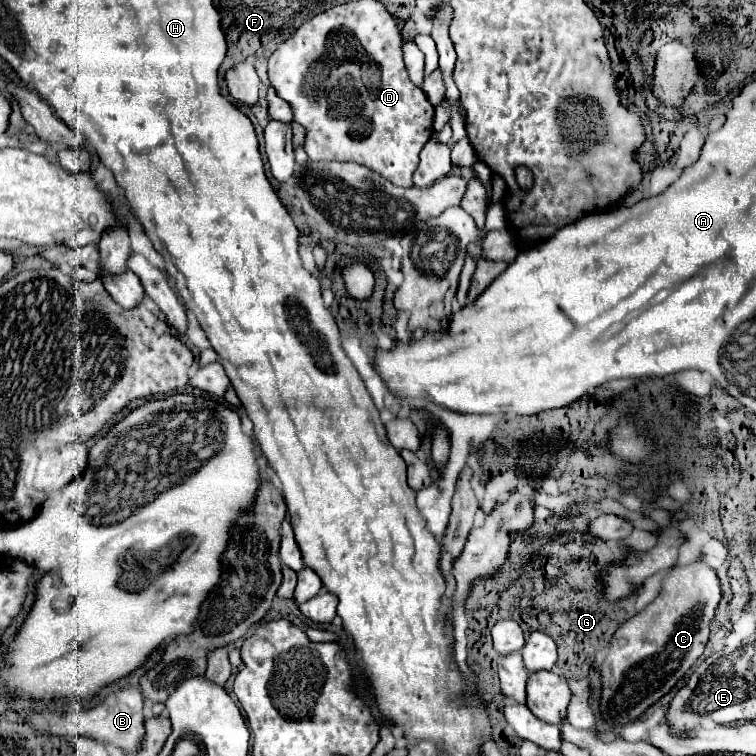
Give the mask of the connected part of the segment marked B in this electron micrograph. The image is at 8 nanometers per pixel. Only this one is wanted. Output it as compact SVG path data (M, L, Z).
M130 687L118 693L112 693L106 697L104 703L92 707L92 709L82 709L76 707L68 715L56 715L56 713L32 713L30 721L34 727L40 731L50 731L50 733L60 733L60 735L84 735L90 739L96 739L100 743L112 743L114 747L122 749L126 755L134 755L140 751L142 741L144 741L144 697L138 689Z

